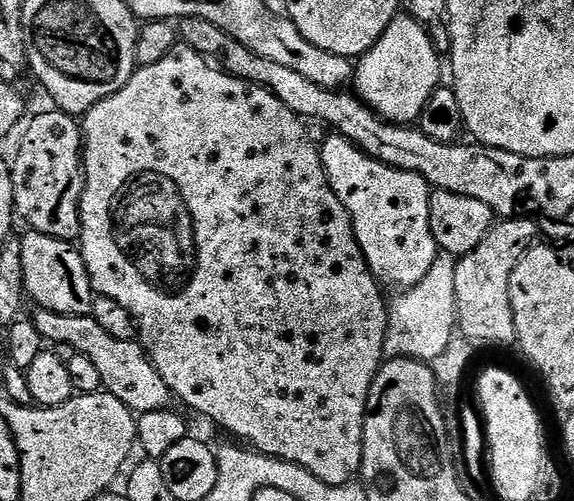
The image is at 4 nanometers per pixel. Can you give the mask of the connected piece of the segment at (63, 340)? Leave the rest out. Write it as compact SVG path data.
M37 309L34 321L41 339L45 343L58 347L62 344L70 344L76 353L86 356L98 368L98 376L102 376L102 387L107 393L118 396L126 408L130 408L132 413L139 416L146 412L158 412L167 410L173 405L174 395L169 386L158 380L158 375L154 364L144 353L144 347L139 341L118 340L102 328L102 324L95 322L87 314L82 316L66 316L50 312L49 310Z

